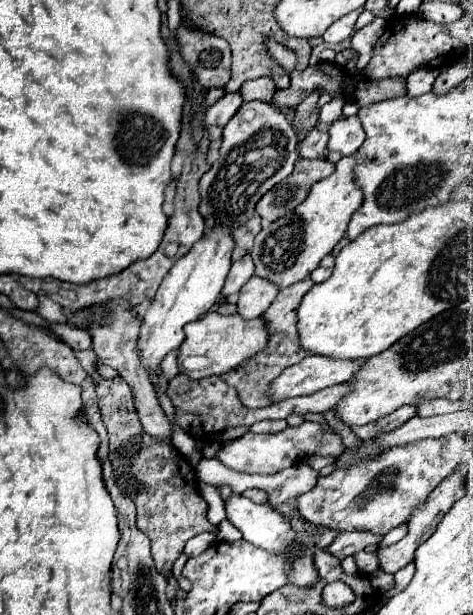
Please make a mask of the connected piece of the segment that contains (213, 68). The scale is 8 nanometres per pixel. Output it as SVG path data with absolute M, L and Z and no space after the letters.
M185 21L177 27L181 55L205 87L225 87L231 79L231 49L223 37L193 29Z

